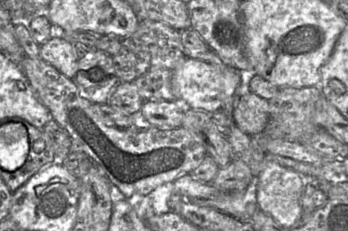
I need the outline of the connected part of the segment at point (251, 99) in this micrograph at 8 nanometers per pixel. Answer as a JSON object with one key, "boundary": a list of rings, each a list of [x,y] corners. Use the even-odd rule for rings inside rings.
{"boundary":[[[253,92],[238,101],[233,122],[246,134],[260,136],[269,121],[269,101]]]}

